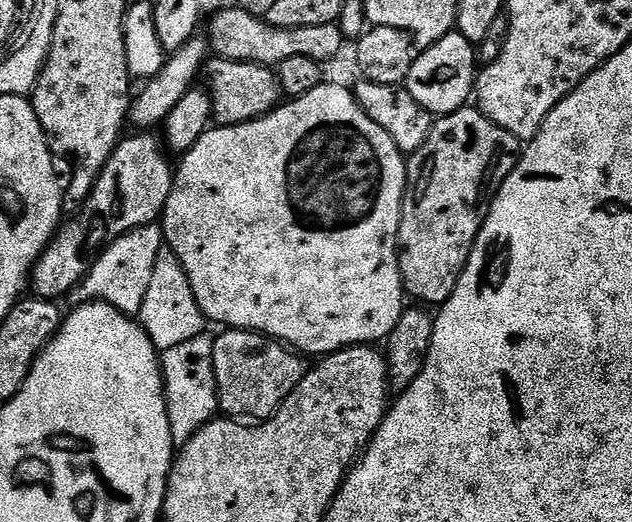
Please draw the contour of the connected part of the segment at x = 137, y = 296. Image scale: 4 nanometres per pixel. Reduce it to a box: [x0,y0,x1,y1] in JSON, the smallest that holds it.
[70,223,164,317]

